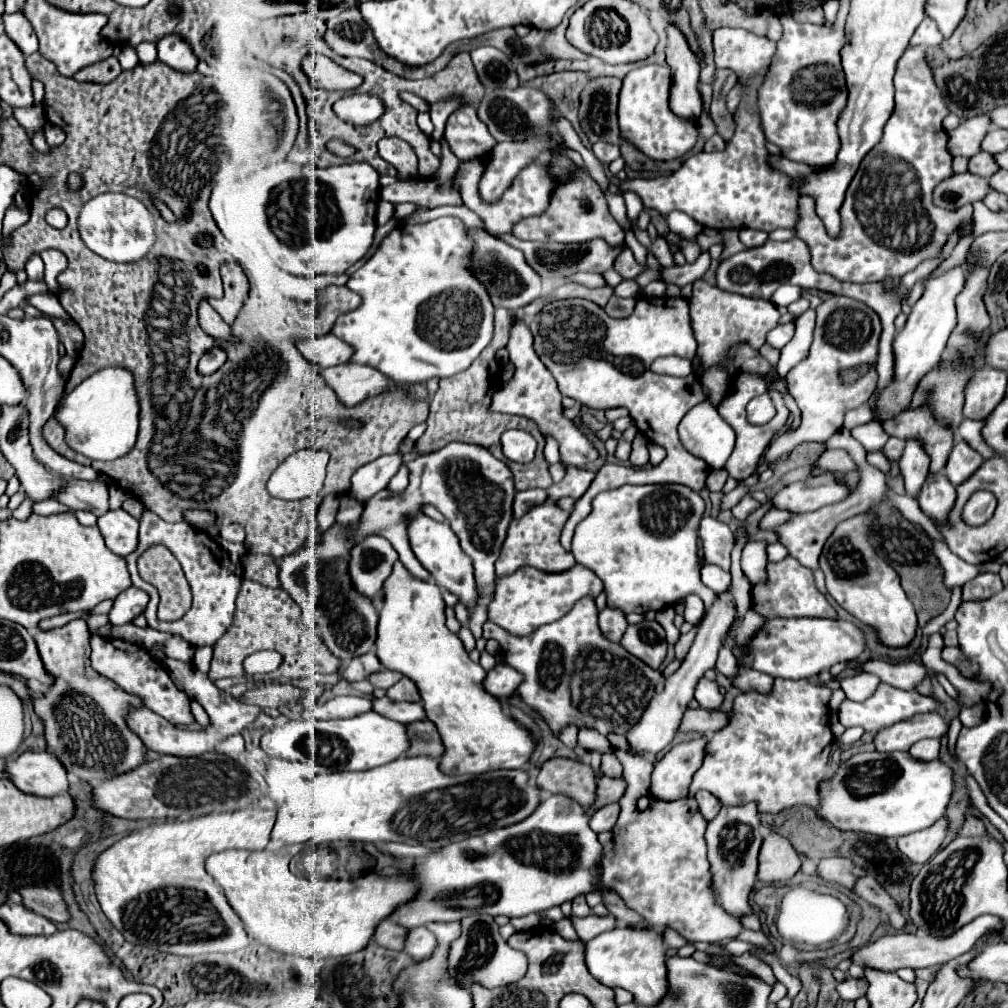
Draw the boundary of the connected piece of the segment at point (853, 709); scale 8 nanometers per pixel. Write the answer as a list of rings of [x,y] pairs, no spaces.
[[[880,684],[876,688],[876,692],[864,700],[864,702],[852,702],[852,700],[844,700],[840,710],[838,710],[838,720],[844,724],[844,726],[860,726],[864,728],[866,732],[880,732],[896,722],[902,722],[902,720],[908,720],[912,718],[914,714],[920,714],[920,712],[930,712],[930,710],[936,710],[940,706],[940,702],[932,696],[922,696],[920,692],[906,692],[906,690],[898,690],[890,684]]]

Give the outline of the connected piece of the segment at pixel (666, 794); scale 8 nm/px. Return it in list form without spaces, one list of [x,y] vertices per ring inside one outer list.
[[[696,738],[684,744],[676,744],[670,748],[670,752],[656,762],[656,768],[652,772],[652,788],[650,794],[660,800],[676,800],[686,798],[690,780],[694,772],[702,766],[704,760],[704,748],[708,738]]]

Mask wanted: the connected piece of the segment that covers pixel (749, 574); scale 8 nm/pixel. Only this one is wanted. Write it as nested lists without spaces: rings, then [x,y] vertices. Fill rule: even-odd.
[[[748,542],[742,550],[742,572],[750,580],[750,586],[766,582],[766,564],[768,564],[768,560],[766,560],[766,542]]]

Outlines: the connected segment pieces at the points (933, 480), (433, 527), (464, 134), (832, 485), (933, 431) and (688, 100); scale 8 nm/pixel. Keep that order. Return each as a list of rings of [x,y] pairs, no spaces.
[[[928,474],[928,480],[922,486],[918,502],[922,512],[930,516],[934,524],[944,526],[948,524],[950,510],[956,502],[956,488],[944,474]]]
[[[418,514],[414,518],[410,518],[410,526],[408,526],[408,536],[410,536],[410,546],[416,554],[416,558],[420,560],[420,564],[430,572],[432,580],[446,588],[452,594],[458,594],[460,600],[468,606],[474,608],[476,606],[476,582],[474,582],[474,570],[472,570],[472,562],[470,558],[462,552],[456,534],[452,532],[452,528],[444,522],[434,522],[432,518]]]
[[[472,106],[456,108],[450,114],[450,118],[446,122],[444,140],[448,142],[450,150],[458,156],[460,162],[484,160],[496,144],[496,140],[488,132],[486,124],[478,120],[476,110]]]
[[[832,472],[802,482],[792,482],[772,496],[772,506],[792,514],[814,512],[822,506],[840,502],[848,496],[848,488],[834,480]]]
[[[924,406],[910,412],[902,412],[894,420],[886,420],[882,428],[888,436],[896,436],[902,440],[918,440],[930,456],[930,472],[944,470],[956,436],[950,432],[948,426],[938,424]]]
[[[678,24],[666,26],[666,62],[672,68],[670,108],[686,120],[696,120],[702,112],[702,98],[698,90],[700,62]]]

